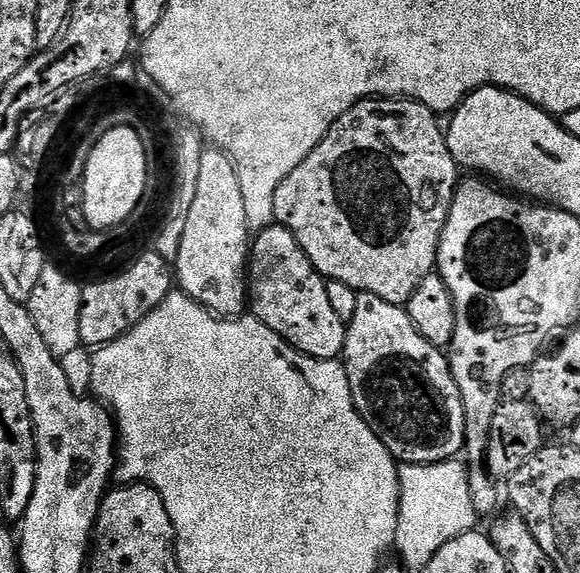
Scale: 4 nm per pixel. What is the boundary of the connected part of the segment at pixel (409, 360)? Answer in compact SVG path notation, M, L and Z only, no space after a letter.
M357 293L357 312L353 312L353 320L347 323L347 335L345 336L341 361L349 376L349 388L357 412L367 421L369 428L373 428L373 432L379 437L381 444L385 444L385 448L389 448L389 452L395 458L396 463L432 465L435 462L454 459L464 449L465 408L461 404L461 392L457 388L457 380L453 380L451 375L451 363L448 355L440 347L429 344L429 340L425 340L425 336L421 336L421 332L417 332L417 328L413 328L413 320L409 320L404 307L389 304L389 300L381 300L381 296Z

